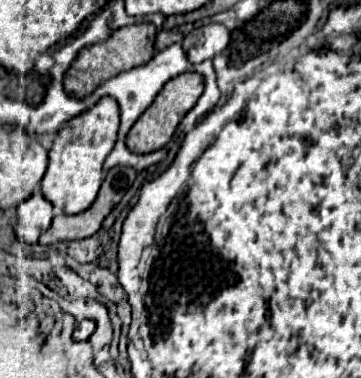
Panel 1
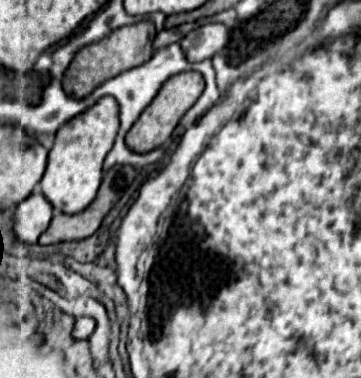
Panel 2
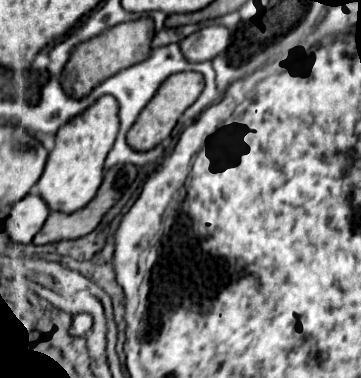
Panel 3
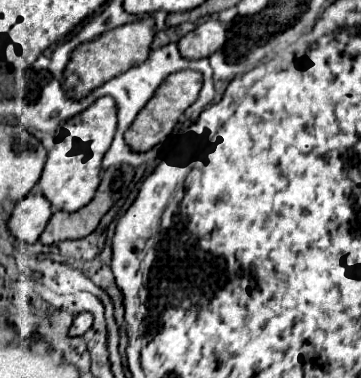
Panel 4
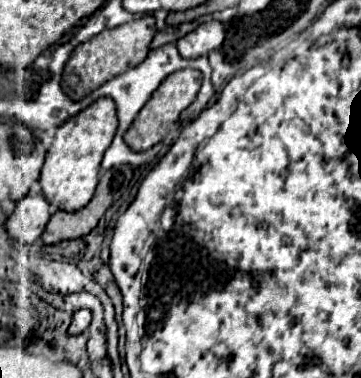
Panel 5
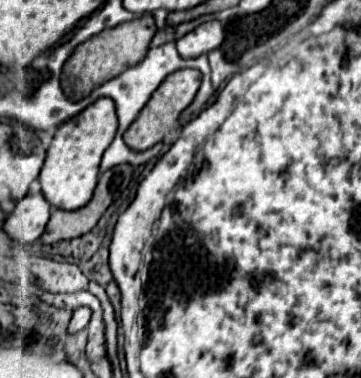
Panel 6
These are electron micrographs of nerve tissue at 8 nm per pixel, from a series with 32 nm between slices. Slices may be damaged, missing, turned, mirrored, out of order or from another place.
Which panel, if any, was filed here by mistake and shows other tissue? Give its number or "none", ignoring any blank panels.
none

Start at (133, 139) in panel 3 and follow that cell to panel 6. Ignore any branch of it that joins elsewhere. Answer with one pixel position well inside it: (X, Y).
(169, 100)

